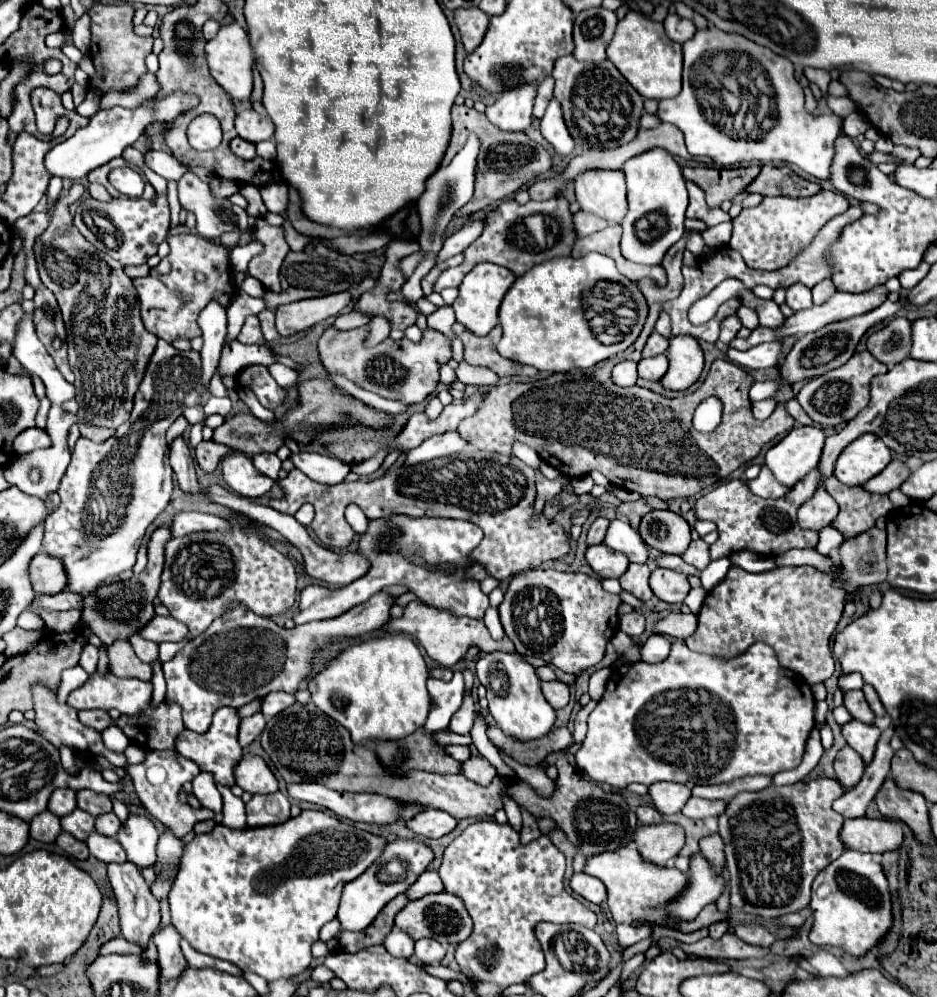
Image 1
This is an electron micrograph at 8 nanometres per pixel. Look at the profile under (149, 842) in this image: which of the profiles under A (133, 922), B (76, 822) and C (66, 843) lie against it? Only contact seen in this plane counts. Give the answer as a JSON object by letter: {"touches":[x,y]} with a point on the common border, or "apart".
{"A":{"touches":[133,864]},"B":"apart","C":"apart"}

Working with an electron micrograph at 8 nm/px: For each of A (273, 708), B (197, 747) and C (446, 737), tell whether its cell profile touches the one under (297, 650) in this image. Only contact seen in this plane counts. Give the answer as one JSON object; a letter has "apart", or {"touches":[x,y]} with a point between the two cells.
{"A":{"touches":[277,691]},"B":{"touches":[211,721]},"C":"apart"}

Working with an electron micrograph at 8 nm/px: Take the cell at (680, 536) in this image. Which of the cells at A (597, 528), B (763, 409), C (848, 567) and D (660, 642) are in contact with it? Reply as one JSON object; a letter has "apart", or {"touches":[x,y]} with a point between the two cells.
{"A":"apart","B":"apart","C":"apart","D":"apart"}

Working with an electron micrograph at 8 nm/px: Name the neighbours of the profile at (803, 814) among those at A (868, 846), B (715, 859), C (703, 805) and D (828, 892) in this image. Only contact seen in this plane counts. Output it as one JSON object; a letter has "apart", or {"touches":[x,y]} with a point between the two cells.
{"A":{"touches":[840,836]},"B":{"touches":[723,851]},"C":{"touches":[724,810]},"D":{"touches":[817,875]}}

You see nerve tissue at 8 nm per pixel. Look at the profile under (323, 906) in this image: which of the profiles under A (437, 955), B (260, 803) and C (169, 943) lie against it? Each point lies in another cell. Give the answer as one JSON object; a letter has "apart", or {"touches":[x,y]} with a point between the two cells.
{"A":"apart","B":{"touches":[268,824]},"C":{"touches":[176,930]}}

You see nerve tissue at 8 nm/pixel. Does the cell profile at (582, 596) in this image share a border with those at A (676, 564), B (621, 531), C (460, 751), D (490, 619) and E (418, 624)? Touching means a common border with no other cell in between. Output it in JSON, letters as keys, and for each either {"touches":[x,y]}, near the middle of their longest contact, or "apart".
{"A":"apart","B":"apart","C":"apart","D":{"touches":[501,622]},"E":{"touches":[511,642]}}

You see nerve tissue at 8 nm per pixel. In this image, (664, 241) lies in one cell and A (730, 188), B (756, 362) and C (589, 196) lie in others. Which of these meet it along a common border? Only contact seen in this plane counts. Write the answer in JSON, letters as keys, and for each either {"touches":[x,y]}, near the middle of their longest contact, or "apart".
{"A":{"touches":[682,174]},"B":"apart","C":{"touches":[626,194]}}

